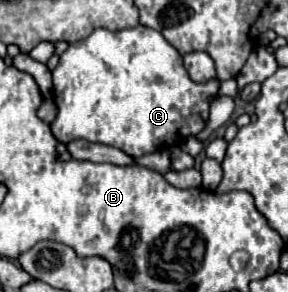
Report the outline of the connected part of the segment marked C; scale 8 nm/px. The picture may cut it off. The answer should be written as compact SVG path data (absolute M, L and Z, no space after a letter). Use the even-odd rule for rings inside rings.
M143 25L121 31L95 29L89 37L71 43L59 57L59 65L53 71L53 99L57 105L57 117L51 123L51 133L61 143L85 139L91 143L117 147L131 157L141 157L173 145L173 137L179 141L181 137L189 137L205 129L209 123L209 103L217 97L217 91L217 79L207 83L191 81L179 51L171 47L159 31Z

